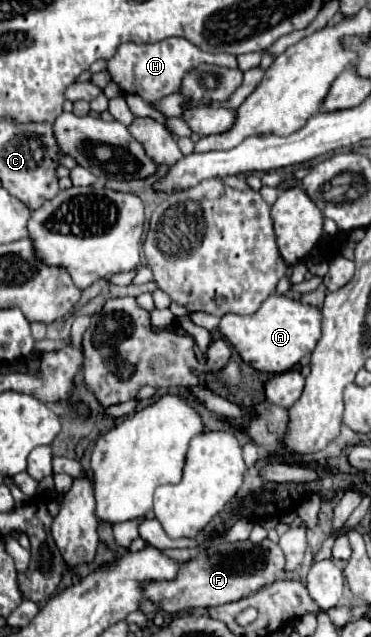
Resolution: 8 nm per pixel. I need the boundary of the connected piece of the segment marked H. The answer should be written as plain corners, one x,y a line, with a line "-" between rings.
169,37
159,43
151,43
151,45
121,43
117,53
111,59
107,59
107,71
111,75
111,81
119,85
123,95
139,95
147,105
155,105
171,93
181,93
183,77
189,71
193,71
193,67
199,67
201,63
235,69
237,57
229,53
207,53
195,47
193,43
189,43
187,39

